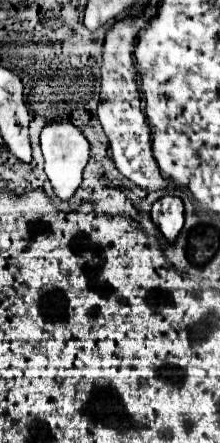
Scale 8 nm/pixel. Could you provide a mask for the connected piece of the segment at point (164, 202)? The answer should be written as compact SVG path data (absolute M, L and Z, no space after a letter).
M164 196L152 206L152 222L164 234L164 238L172 244L182 232L184 226L184 204L176 196Z

